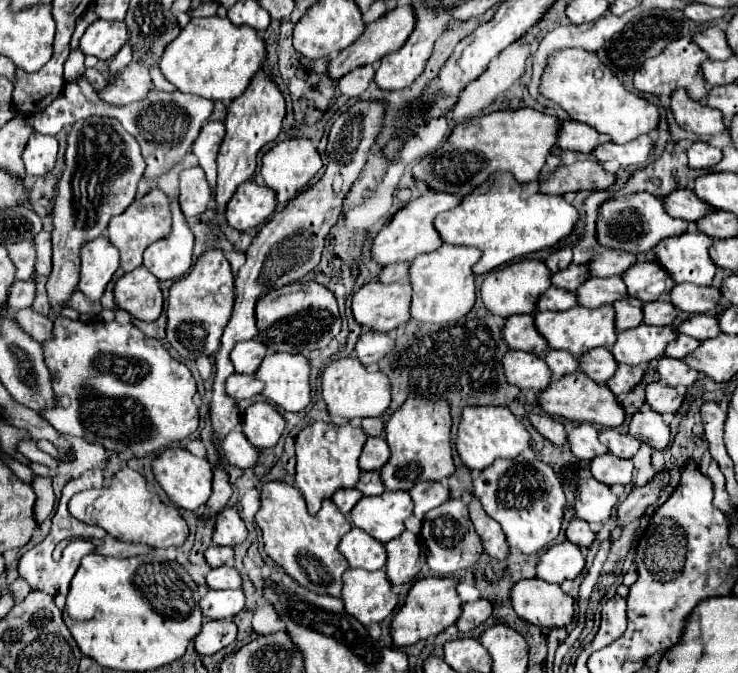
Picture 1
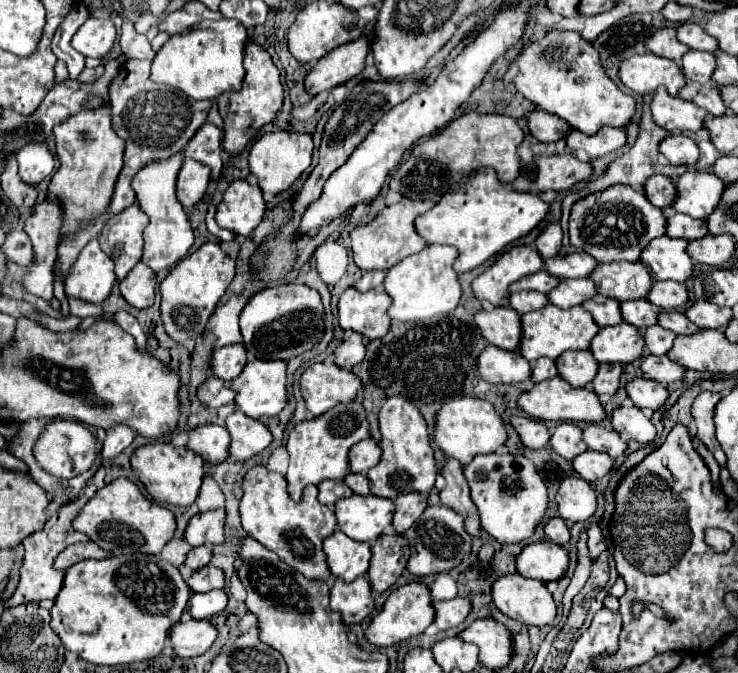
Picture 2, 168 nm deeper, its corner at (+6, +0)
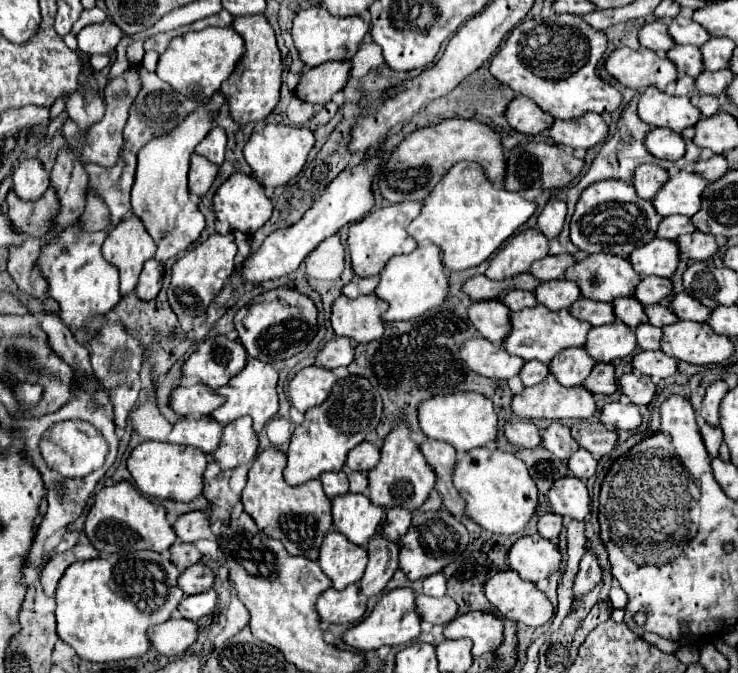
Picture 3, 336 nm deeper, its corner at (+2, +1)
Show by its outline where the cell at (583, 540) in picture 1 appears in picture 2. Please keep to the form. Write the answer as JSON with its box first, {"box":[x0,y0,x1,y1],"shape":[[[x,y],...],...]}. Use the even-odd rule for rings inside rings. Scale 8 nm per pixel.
{"box":[544,517,570,545],"shape":[[[554,517],[554,519],[546,521],[546,525],[544,525],[544,535],[546,535],[552,543],[566,545],[568,539],[570,539],[570,529],[568,529],[566,521],[562,521],[560,517]]]}

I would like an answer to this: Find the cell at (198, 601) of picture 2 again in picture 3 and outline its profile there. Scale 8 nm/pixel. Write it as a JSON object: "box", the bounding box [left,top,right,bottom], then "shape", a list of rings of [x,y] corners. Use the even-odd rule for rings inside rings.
{"box":[178,590,218,620],"shape":[[[206,590],[198,596],[186,596],[182,600],[182,604],[178,606],[178,614],[182,618],[188,618],[188,620],[200,620],[202,616],[210,614],[216,606],[216,600],[218,600],[218,594],[214,590]]]}

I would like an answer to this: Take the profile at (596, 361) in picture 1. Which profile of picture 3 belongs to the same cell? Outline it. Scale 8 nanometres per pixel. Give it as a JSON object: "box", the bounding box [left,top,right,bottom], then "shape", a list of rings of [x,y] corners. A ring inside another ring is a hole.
{"box":[548,348,596,386],"shape":[[[566,348],[554,356],[548,364],[550,372],[556,376],[562,386],[582,386],[582,382],[590,376],[596,360],[586,354],[584,348]]]}

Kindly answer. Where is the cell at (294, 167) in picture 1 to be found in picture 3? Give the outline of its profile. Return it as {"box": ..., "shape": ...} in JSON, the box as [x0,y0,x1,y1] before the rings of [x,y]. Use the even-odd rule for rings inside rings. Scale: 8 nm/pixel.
{"box":[244,124,314,188],"shape":[[[268,124],[260,134],[252,134],[244,146],[244,158],[250,164],[256,180],[266,188],[288,184],[304,168],[310,150],[314,148],[314,134],[308,128],[286,124]]]}

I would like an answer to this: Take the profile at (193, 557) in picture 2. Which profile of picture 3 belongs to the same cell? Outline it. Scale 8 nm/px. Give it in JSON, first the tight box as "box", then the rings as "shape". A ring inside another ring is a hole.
{"box":[172,544,202,570],"shape":[[[174,544],[172,548],[172,562],[178,570],[186,570],[192,564],[198,564],[202,560],[202,554],[194,544]]]}

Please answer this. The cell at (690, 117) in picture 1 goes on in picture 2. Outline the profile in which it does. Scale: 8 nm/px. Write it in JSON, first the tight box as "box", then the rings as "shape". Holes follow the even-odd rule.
{"box":[652,89,706,133],"shape":[[[656,89],[652,95],[652,117],[654,123],[672,133],[698,131],[704,127],[706,109],[700,109],[692,101],[684,101],[680,97],[672,97],[666,89]]]}

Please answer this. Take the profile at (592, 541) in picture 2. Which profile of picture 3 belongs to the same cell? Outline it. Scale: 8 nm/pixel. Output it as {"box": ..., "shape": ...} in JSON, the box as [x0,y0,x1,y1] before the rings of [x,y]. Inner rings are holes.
{"box":[574,550,602,596],"shape":[[[588,550],[580,560],[580,572],[574,582],[574,596],[590,592],[600,580],[602,580],[602,568],[598,564],[598,556],[592,550]]]}

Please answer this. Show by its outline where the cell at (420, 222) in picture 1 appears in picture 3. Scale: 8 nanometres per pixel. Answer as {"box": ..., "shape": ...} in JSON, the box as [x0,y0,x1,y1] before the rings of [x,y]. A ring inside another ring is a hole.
{"box":[348,202,420,276],"shape":[[[400,202],[378,208],[364,216],[358,224],[350,226],[348,234],[348,248],[352,258],[352,270],[356,276],[376,276],[386,266],[386,262],[400,254],[410,254],[418,246],[412,236],[406,232],[408,224],[420,214],[420,202]]]}

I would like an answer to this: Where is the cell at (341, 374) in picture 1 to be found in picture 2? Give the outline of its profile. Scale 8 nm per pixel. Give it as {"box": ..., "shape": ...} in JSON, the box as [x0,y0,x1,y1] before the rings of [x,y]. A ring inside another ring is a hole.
{"box":[300,363,362,415],"shape":[[[314,363],[310,365],[302,377],[300,377],[300,387],[304,391],[304,401],[306,401],[306,409],[312,415],[322,415],[328,409],[332,409],[336,403],[340,401],[354,401],[356,393],[362,389],[362,381],[352,373],[352,371],[344,371],[334,363]]]}

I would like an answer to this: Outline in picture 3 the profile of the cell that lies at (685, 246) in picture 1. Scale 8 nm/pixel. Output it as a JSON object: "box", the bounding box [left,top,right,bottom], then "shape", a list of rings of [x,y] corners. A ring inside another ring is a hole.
{"box":[628,238,680,278],"shape":[[[654,238],[650,240],[650,244],[636,248],[628,260],[632,262],[634,270],[640,276],[658,276],[650,272],[662,272],[662,276],[672,278],[672,274],[680,264],[680,250],[678,250],[678,244],[672,240]]]}

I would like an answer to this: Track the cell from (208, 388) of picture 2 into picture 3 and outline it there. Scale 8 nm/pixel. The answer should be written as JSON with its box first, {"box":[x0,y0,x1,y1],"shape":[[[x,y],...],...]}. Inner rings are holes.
{"box":[172,382,226,416],"shape":[[[196,382],[190,386],[180,386],[172,394],[172,408],[174,412],[188,416],[188,414],[212,414],[226,402],[224,396],[216,394],[210,386]]]}

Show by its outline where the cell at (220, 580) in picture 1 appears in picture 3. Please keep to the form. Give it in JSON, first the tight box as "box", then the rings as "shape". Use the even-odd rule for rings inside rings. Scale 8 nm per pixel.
{"box":[178,564,214,596],"shape":[[[194,564],[190,568],[186,568],[180,578],[178,578],[178,586],[184,590],[184,594],[192,596],[192,594],[200,594],[206,592],[214,586],[214,572],[206,566],[206,564]]]}

